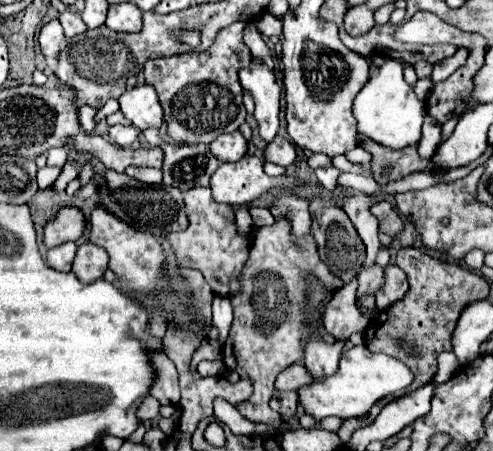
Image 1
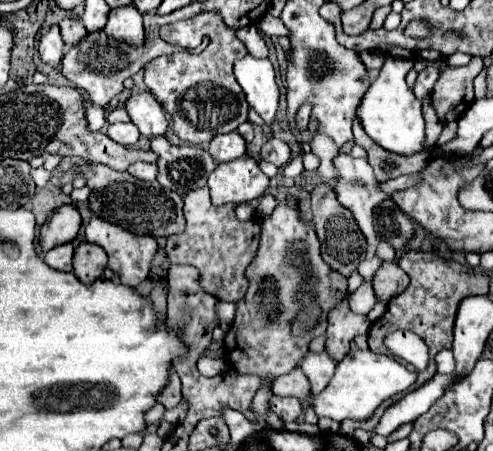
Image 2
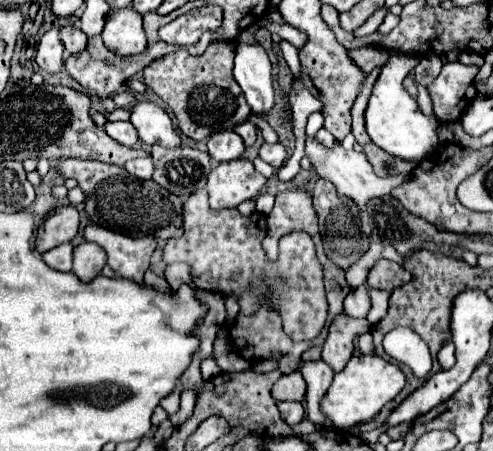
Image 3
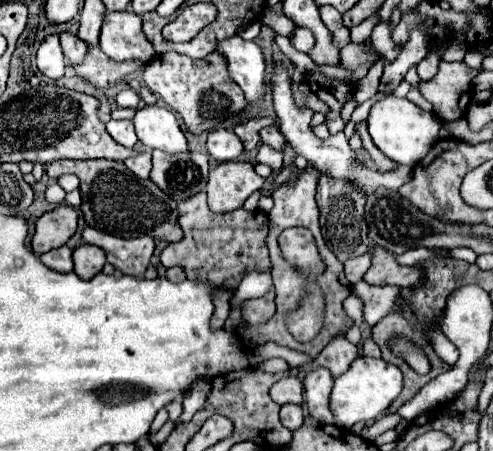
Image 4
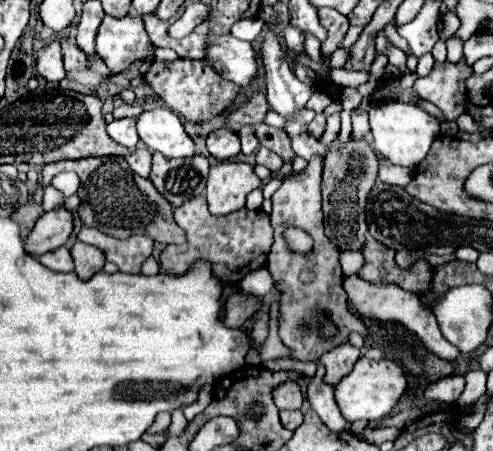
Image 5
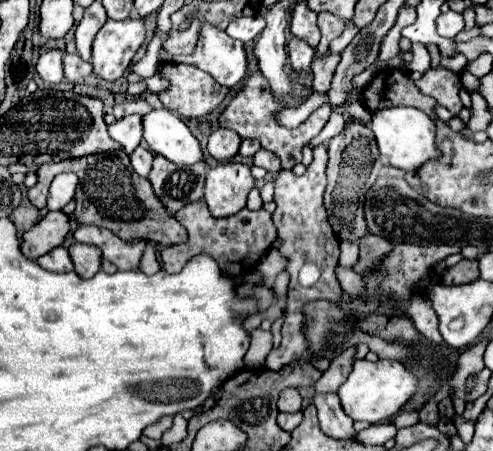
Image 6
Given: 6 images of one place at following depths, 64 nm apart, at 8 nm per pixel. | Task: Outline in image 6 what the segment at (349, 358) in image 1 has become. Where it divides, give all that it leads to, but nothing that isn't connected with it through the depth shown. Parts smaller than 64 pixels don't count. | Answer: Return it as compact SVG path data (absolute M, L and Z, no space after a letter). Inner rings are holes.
M356 360L354 370L348 380L340 386L338 396L344 412L352 420L366 420L370 424L380 424L396 416L396 412L408 402L416 390L416 378L398 360Z

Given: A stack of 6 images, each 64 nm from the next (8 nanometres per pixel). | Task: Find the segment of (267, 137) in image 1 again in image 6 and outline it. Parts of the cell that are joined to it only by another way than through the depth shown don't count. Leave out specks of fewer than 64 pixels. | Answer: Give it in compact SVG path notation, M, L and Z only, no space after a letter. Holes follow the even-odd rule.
M204 24L200 30L200 40L192 56L171 56L162 48L161 62L188 62L194 64L216 78L218 84L230 86L230 82L242 82L248 76L248 56L244 42L230 38L226 32Z

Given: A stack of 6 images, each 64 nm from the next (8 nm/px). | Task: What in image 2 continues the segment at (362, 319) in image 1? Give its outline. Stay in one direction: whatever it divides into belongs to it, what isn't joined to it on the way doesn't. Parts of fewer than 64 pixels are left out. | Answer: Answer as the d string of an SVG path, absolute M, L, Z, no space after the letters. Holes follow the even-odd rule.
M350 276L348 278L348 290L346 290L346 298L342 302L338 302L330 312L328 312L328 342L326 342L326 350L328 354L340 362L348 350L350 350L350 342L354 336L358 334L366 334L370 328L370 320L364 314L356 314L350 310L348 298L352 292L356 292L356 288L362 284L362 276Z

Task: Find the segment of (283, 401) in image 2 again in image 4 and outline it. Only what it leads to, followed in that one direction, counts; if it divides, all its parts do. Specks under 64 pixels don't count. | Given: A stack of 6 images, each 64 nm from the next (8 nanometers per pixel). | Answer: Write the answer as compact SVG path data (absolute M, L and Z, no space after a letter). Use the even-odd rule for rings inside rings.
M284 404L280 408L280 420L286 428L290 430L298 430L300 424L304 422L304 412L302 412L302 406L296 406L296 404Z

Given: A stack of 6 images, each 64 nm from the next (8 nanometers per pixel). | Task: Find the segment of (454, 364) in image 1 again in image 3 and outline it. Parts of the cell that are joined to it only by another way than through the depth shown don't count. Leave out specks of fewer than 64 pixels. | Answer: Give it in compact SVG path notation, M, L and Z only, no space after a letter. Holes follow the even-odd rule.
M446 344L440 352L438 352L438 362L444 370L450 370L454 366L454 344Z

